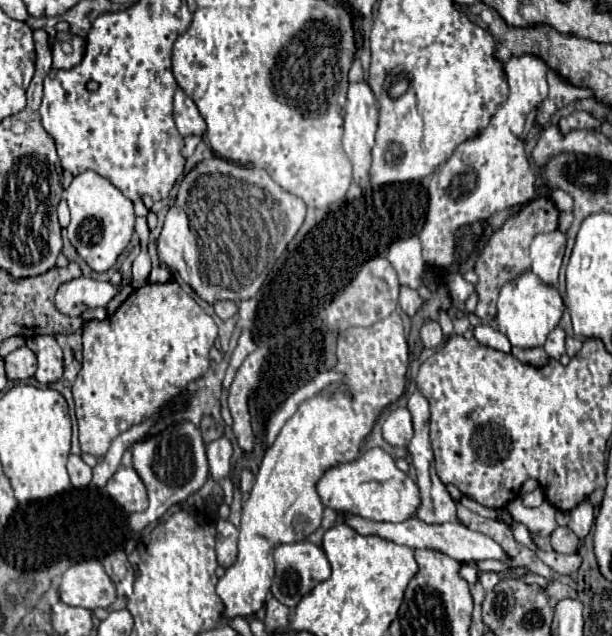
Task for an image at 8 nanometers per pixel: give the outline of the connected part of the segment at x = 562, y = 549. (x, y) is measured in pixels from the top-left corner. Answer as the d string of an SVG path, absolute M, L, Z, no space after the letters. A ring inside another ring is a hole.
M557 527L551 533L551 545L557 553L575 553L579 547L579 539L569 527Z

